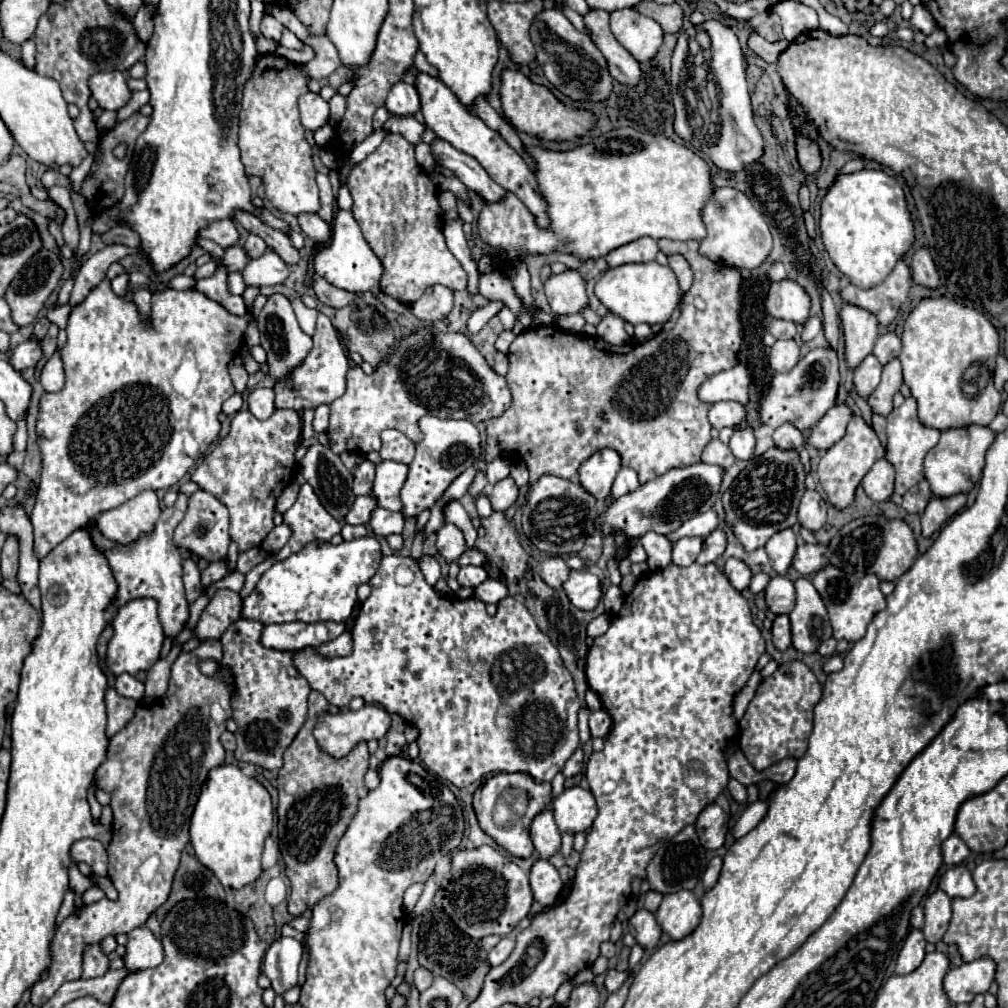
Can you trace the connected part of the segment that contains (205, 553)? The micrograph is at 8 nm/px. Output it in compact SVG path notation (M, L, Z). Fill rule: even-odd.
M198 490L190 496L188 502L188 510L184 520L176 526L174 532L174 544L192 550L194 554L216 562L222 560L228 552L228 544L230 544L230 534L228 534L228 510L222 502L218 502L218 498L214 498L212 494L206 494L204 490Z

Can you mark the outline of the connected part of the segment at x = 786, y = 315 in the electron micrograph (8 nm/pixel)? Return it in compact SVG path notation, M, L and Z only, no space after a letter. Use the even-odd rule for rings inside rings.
M780 280L770 286L766 296L766 312L772 318L792 320L796 324L804 324L808 320L810 298L802 286L792 280Z

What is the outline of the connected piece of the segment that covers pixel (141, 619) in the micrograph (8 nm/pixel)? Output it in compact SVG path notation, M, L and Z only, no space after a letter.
M136 598L120 606L116 618L112 620L112 628L114 636L108 642L108 656L106 656L106 664L112 674L116 676L124 672L136 674L140 670L148 670L158 660L164 642L164 632L158 618L158 602L154 598Z

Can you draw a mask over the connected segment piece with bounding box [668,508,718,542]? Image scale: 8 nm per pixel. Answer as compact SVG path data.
M710 508L708 512L702 512L702 514L696 514L694 518L686 520L676 532L668 534L668 538L672 542L684 538L684 536L700 536L700 538L706 538L714 528L718 526L718 514L714 508Z

